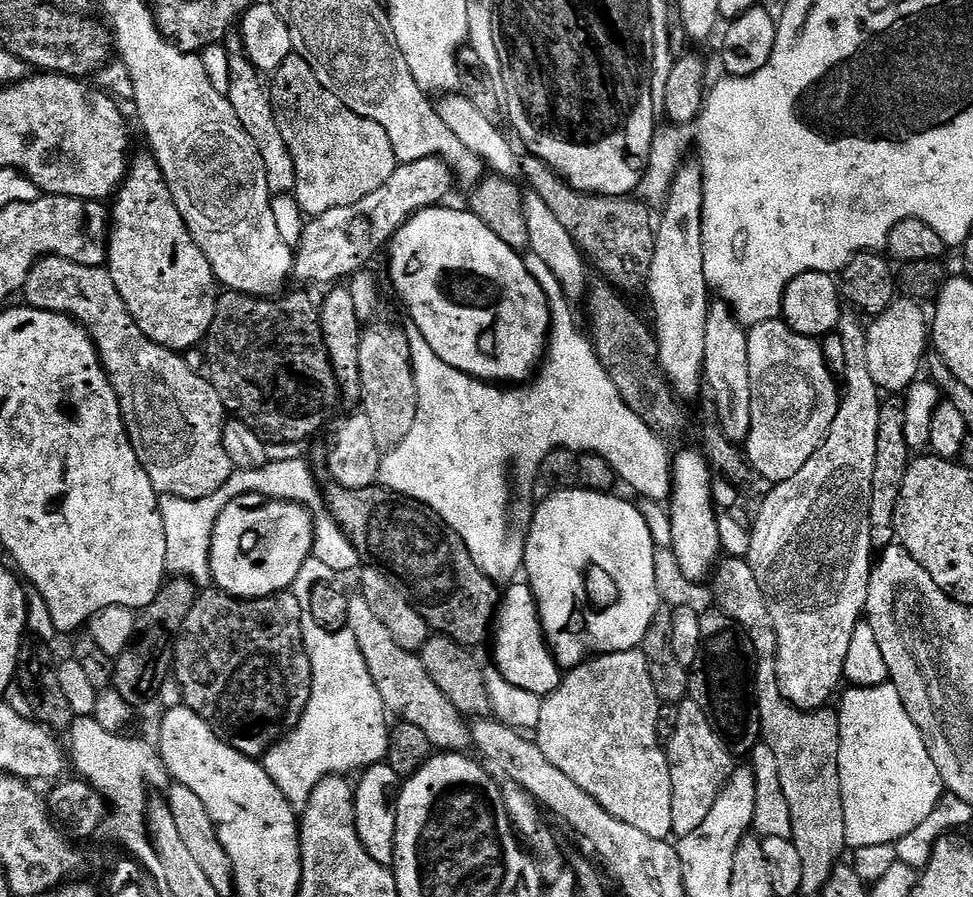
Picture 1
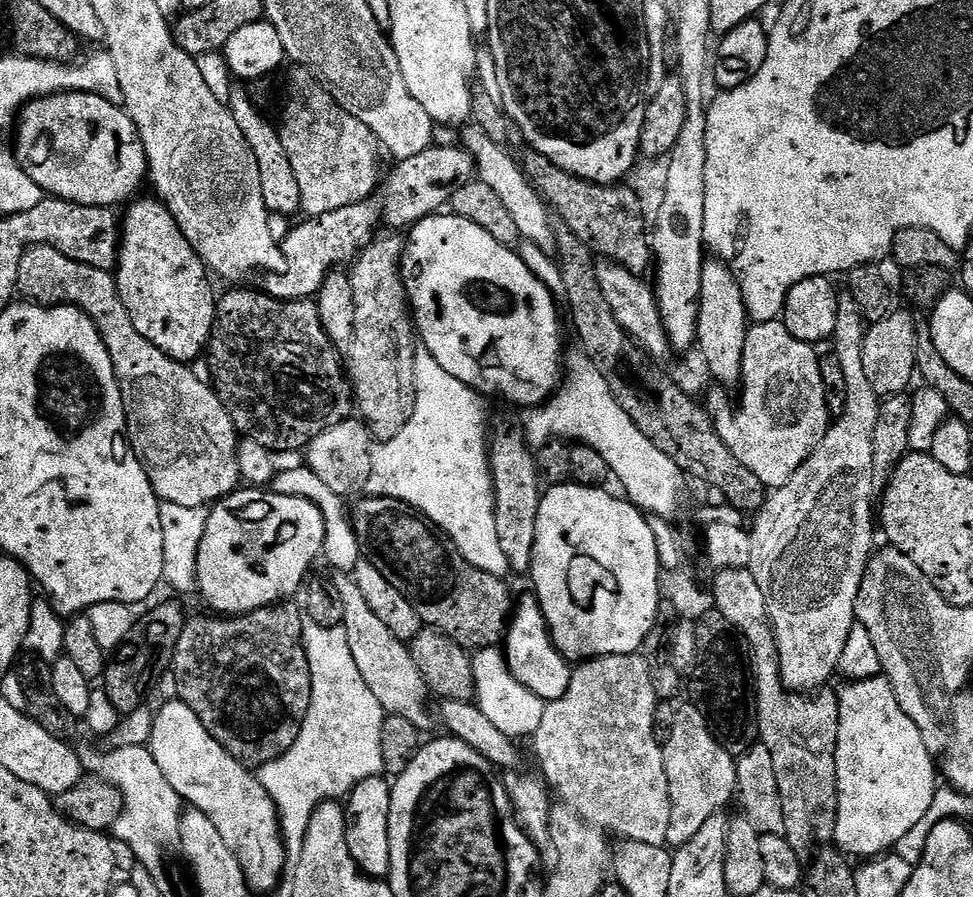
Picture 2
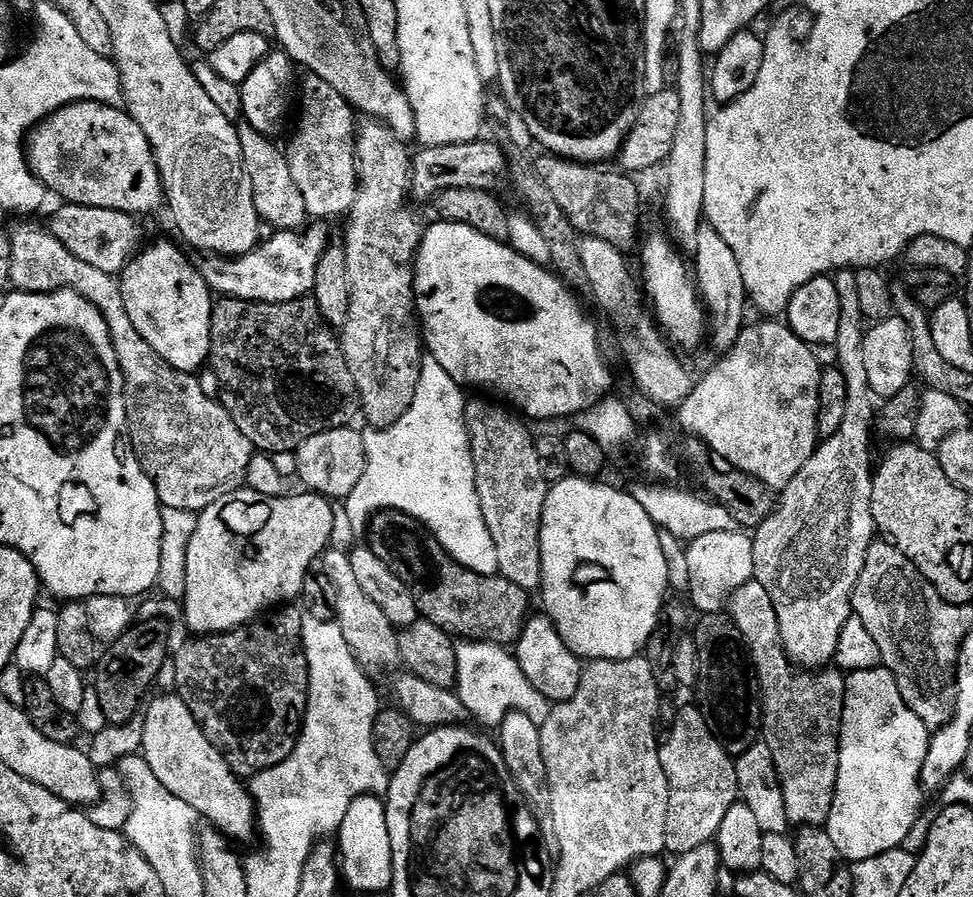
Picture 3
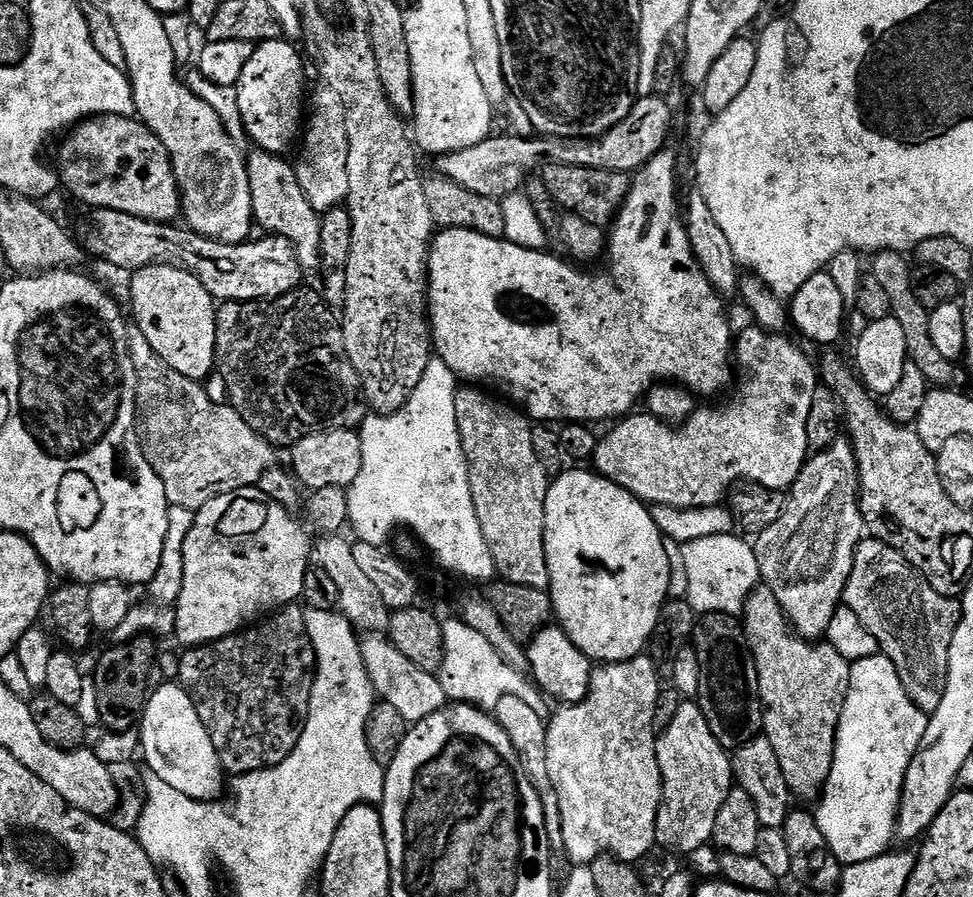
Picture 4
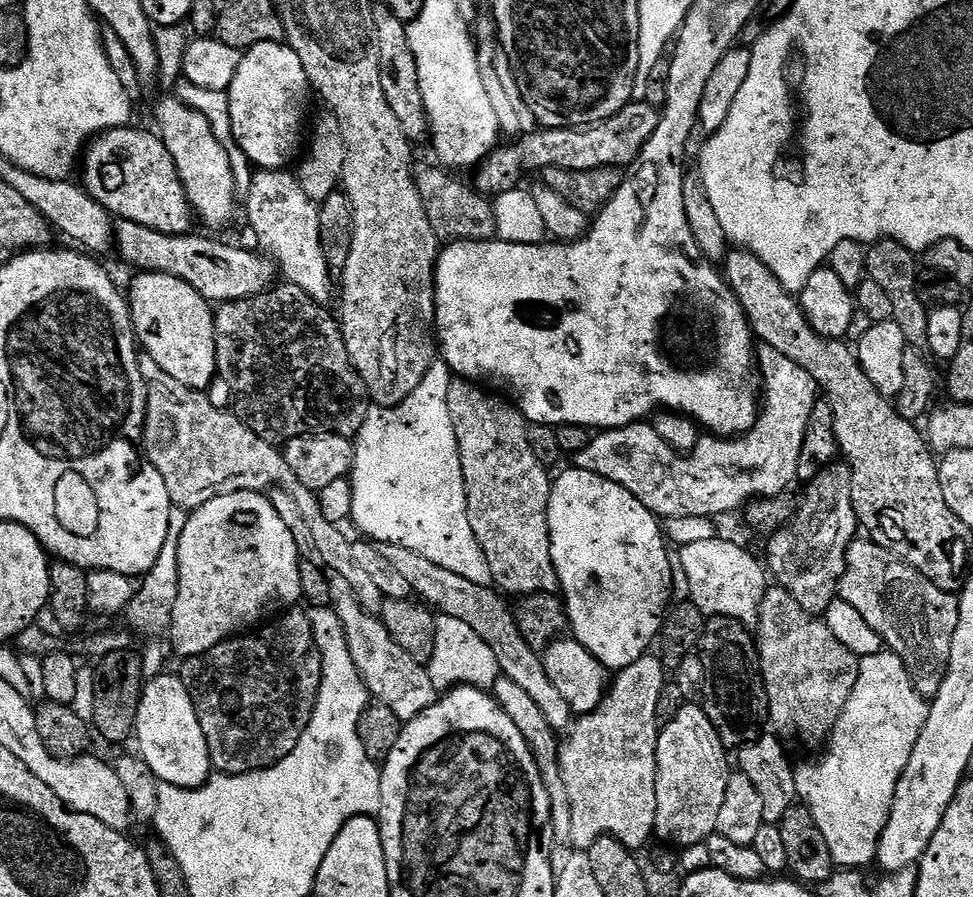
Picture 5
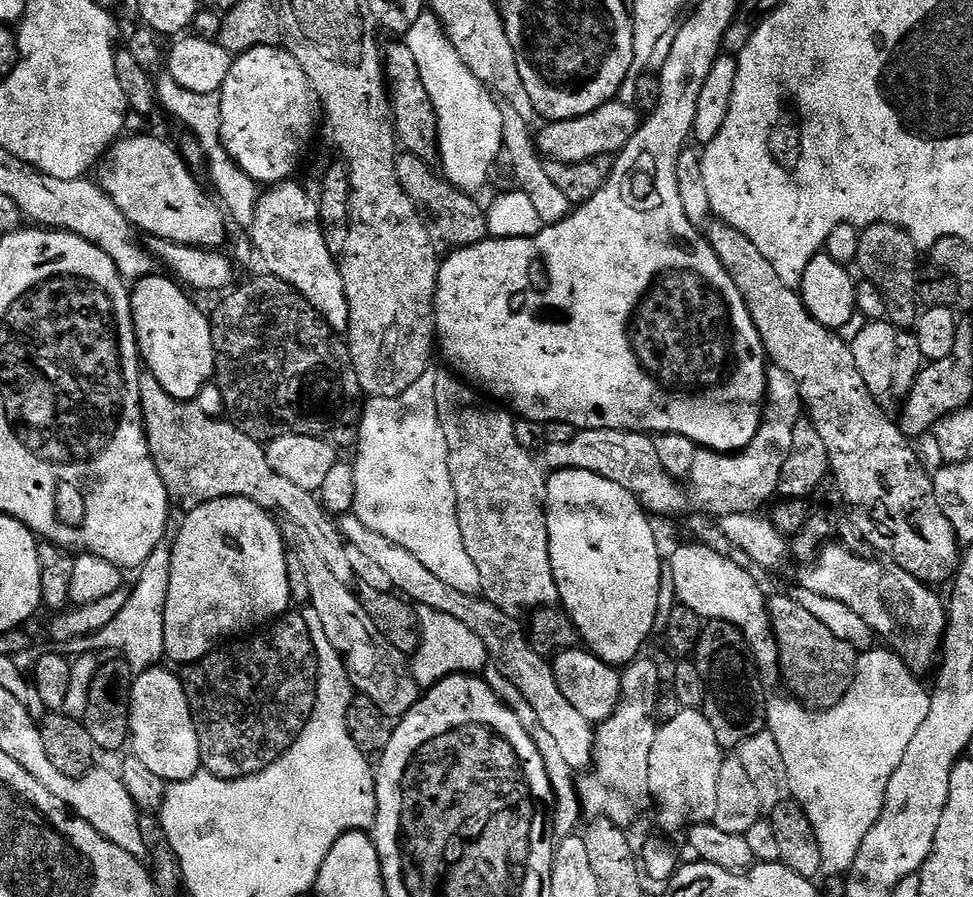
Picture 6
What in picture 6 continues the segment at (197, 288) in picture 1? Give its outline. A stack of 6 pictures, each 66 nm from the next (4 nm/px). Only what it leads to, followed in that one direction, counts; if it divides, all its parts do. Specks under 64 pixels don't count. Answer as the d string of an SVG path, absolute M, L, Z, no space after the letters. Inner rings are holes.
M153 274L135 281L131 289L132 321L143 367L175 400L192 402L216 375L212 321L187 296L171 275Z

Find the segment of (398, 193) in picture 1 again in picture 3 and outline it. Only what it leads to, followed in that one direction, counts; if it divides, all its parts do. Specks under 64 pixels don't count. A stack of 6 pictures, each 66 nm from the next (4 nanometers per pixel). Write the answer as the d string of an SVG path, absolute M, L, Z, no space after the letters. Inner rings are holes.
M477 138L450 146L424 146L419 150L420 153L412 156L410 196L413 201L431 201L446 190L492 190L495 189L496 179L500 175L503 177L506 172L502 150L488 138ZM316 222L303 231L276 230L272 237L241 256L205 255L198 267L202 278L213 293L234 300L253 300L263 304L277 304L305 299L314 287L318 258L328 247L330 237L323 223Z

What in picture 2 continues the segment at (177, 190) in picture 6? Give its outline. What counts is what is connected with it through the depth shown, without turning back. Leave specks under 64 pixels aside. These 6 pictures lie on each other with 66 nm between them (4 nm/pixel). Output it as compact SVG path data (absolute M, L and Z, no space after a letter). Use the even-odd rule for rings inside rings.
M72 91L40 96L19 109L15 128L17 162L44 193L57 200L115 209L116 204L131 201L148 176L148 159L134 122L121 105L112 104L98 94Z

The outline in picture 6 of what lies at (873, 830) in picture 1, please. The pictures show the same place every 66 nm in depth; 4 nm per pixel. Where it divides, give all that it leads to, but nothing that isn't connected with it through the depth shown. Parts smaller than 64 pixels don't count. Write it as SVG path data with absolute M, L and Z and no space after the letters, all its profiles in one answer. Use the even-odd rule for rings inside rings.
M879 646L873 647L871 650L865 651L857 659L856 677L850 686L847 697L841 700L839 704L817 710L815 707L809 706L807 703L801 702L799 699L793 698L788 694L783 694L784 696L773 695L768 702L768 722L766 728L767 731L774 734L774 742L778 742L778 750L782 750L782 762L786 762L786 774L790 777L791 799L802 806L806 818L810 818L810 826L814 826L816 837L818 838L818 846L822 850L823 871L825 873L847 874L852 871L854 858L858 858L858 850L862 846L862 842L866 842L866 834L870 834L870 830L874 830L874 826L882 814L890 778L894 778L894 770L898 770L898 766L902 766L902 758L906 755L906 746L910 746L910 741L914 738L914 734L918 734L922 722L926 722L926 718L930 714L932 698L929 689L927 687L924 689L920 685L923 684L921 677L915 676L904 665L904 660L896 655L895 652L885 650L883 647L881 648Z

